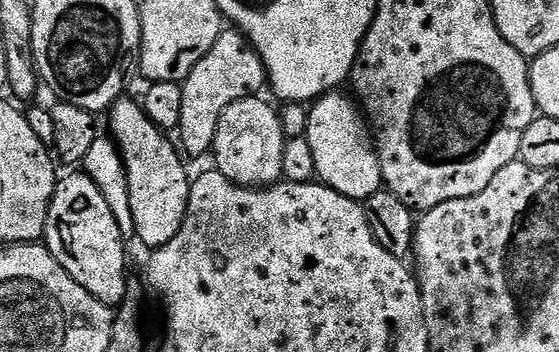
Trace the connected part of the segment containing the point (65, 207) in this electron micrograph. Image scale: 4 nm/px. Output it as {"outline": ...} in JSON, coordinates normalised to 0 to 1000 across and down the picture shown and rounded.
{"outline":[[[131,486],[125,503],[104,511],[81,636],[77,693],[98,724],[102,744],[116,761],[120,781],[141,804],[170,849],[208,872],[224,852],[227,784],[224,787],[224,702],[227,685],[216,673],[213,634],[200,608],[177,531],[150,486]]]}

